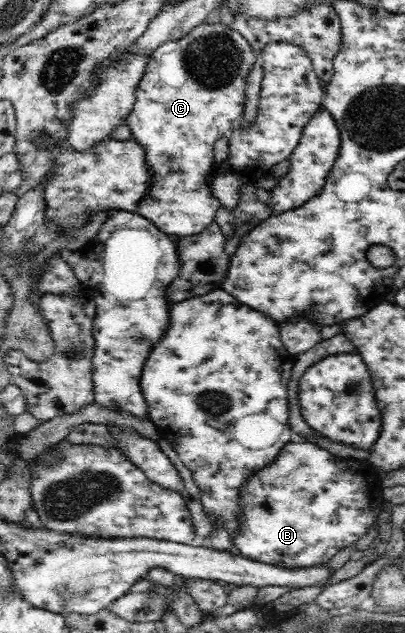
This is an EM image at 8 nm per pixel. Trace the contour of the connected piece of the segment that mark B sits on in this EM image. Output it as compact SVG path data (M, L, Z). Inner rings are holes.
M287 443L281 453L275 457L275 461L261 469L255 471L255 475L250 475L245 481L245 485L241 487L241 505L244 505L243 515L239 517L239 524L236 525L236 532L232 532L233 546L236 552L248 557L249 559L259 561L261 563L269 563L273 565L285 567L311 567L326 565L326 563L345 547L351 547L351 543L359 541L377 520L377 516L381 513L384 506L384 496L381 477L377 468L369 461L355 461L355 459L339 459L335 455L331 455L329 451L313 445L313 443Z

